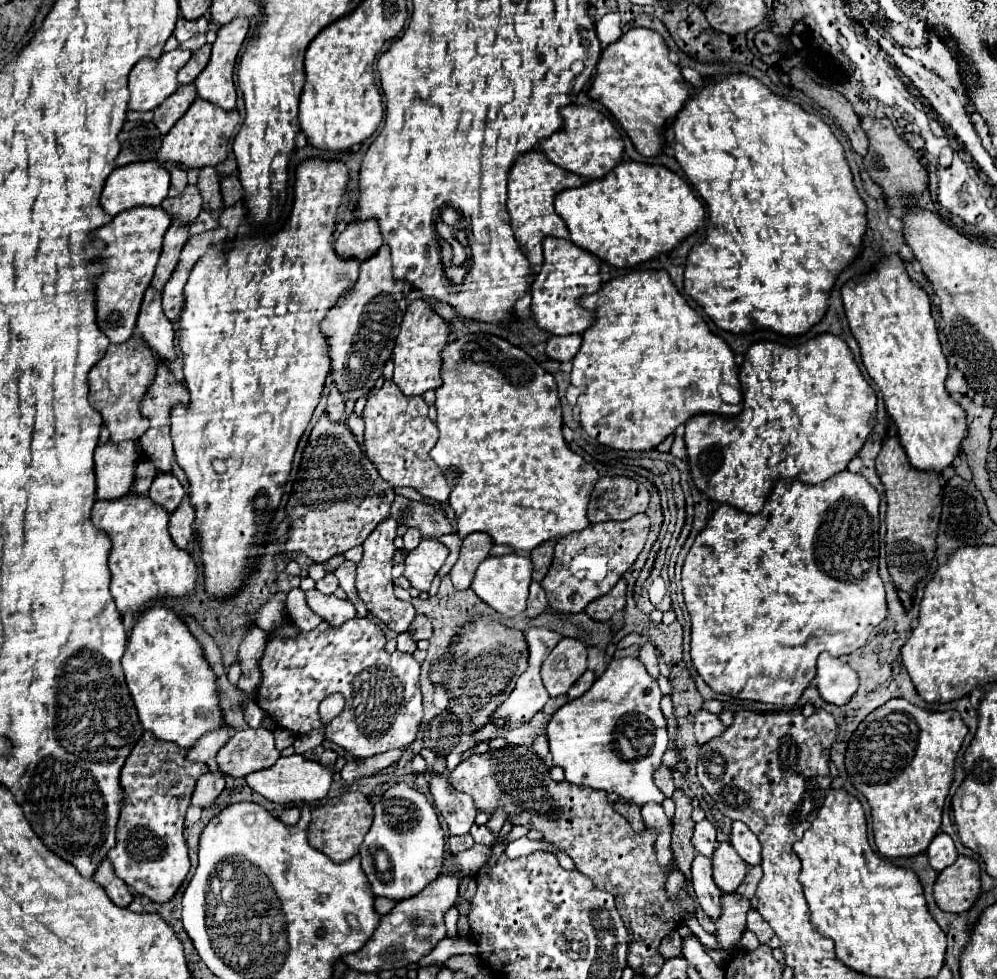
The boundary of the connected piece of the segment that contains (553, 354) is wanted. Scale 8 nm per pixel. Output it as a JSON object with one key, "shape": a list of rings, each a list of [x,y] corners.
{"shape":[[[568,335],[568,337],[550,337],[546,343],[546,355],[556,361],[572,361],[582,345],[582,335]]]}

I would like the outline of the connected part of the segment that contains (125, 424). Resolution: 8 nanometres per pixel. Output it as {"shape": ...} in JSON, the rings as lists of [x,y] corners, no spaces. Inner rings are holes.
{"shape":[[[130,337],[126,343],[108,345],[106,355],[88,373],[90,405],[100,411],[104,425],[110,431],[110,439],[120,443],[124,439],[140,439],[148,429],[148,419],[140,415],[140,399],[156,375],[156,357],[152,349],[144,345],[142,337]]]}

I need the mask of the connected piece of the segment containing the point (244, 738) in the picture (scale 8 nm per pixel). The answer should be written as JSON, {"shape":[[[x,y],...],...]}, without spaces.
{"shape":[[[244,729],[220,749],[216,763],[220,771],[232,777],[246,777],[248,773],[262,771],[272,767],[280,757],[280,751],[274,745],[274,735],[264,729]]]}

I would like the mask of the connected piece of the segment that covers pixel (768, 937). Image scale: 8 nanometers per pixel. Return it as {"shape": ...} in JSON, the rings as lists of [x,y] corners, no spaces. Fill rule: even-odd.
{"shape":[[[750,909],[748,913],[748,931],[752,931],[760,943],[770,945],[770,949],[778,949],[780,941],[776,937],[776,933],[772,931],[772,927],[760,917],[760,913],[756,909]]]}

